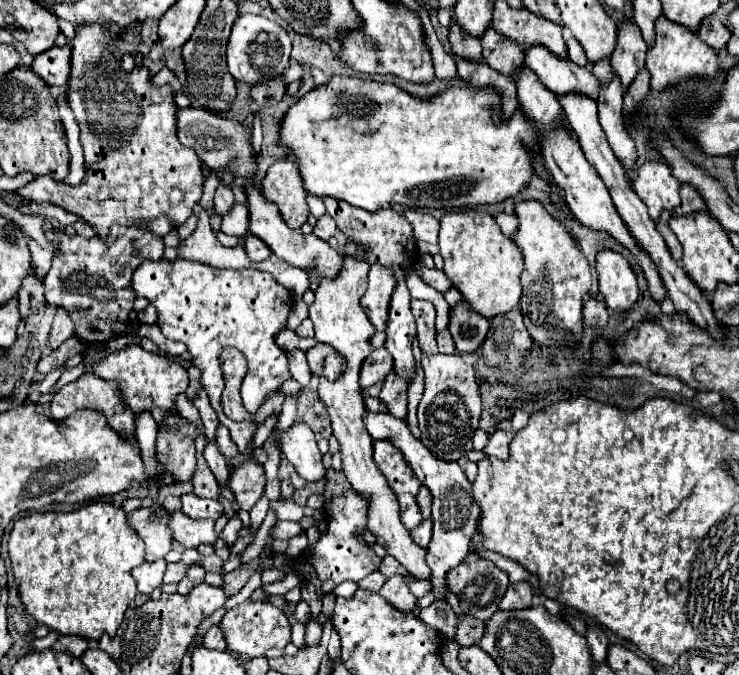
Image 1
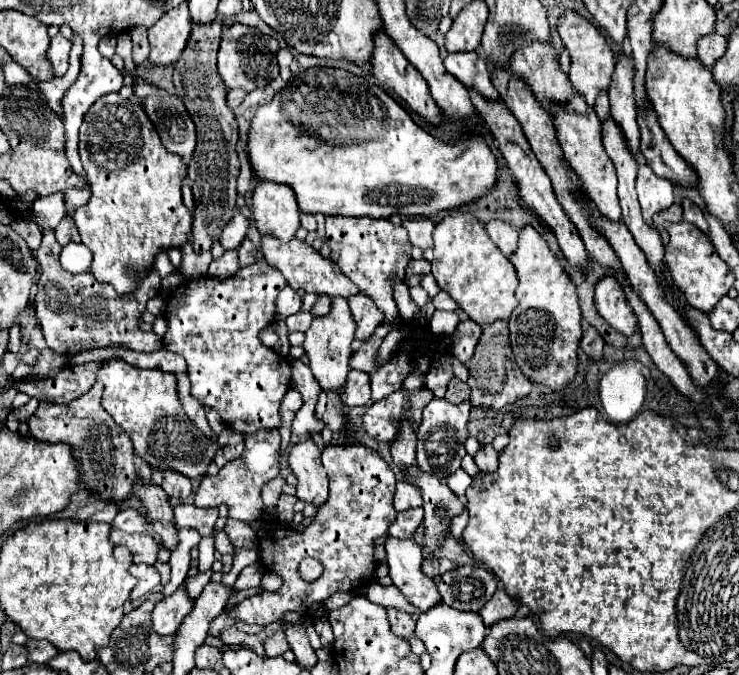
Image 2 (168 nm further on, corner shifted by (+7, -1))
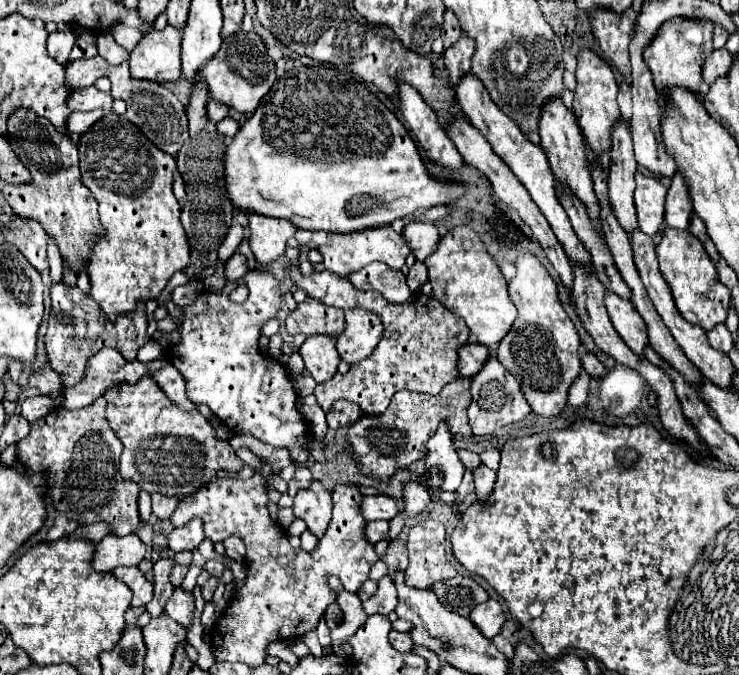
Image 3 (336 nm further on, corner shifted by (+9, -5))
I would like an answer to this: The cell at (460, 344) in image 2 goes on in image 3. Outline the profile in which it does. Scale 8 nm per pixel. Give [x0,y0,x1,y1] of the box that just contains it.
[459,343,489,377]

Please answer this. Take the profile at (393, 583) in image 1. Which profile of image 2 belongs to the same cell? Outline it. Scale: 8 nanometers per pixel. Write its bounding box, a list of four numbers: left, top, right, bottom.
[387,607,415,639]

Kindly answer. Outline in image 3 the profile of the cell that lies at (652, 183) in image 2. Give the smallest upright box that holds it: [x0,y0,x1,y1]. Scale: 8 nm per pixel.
[635,173,667,237]

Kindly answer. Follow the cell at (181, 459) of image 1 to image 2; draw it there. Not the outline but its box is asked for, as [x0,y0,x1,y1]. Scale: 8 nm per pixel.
[151,469,193,501]

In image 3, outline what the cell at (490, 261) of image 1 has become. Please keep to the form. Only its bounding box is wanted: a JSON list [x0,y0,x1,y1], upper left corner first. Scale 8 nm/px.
[425,227,517,349]

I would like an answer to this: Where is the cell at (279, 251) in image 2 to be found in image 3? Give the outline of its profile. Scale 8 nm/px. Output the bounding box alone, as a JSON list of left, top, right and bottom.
[287,267,469,415]

